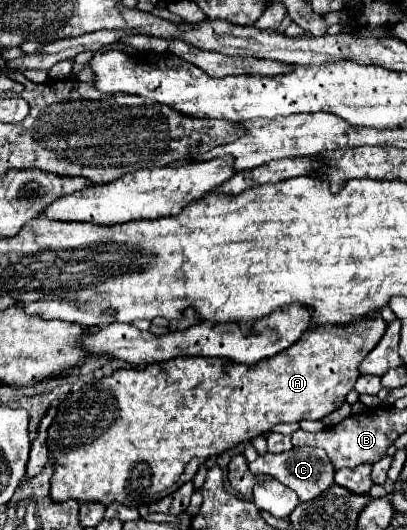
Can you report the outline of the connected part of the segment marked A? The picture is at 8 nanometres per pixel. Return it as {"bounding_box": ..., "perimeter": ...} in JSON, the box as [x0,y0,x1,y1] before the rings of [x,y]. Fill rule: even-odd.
{"bounding_box":[48,319,386,507],"perimeter":[[[358,319],[354,323],[346,323],[346,325],[310,325],[302,337],[288,347],[286,351],[270,357],[270,359],[262,359],[254,365],[242,365],[242,363],[232,363],[230,359],[222,359],[222,357],[176,357],[176,359],[168,359],[162,363],[152,363],[148,365],[144,371],[138,369],[118,369],[112,377],[102,377],[98,381],[86,383],[82,389],[68,393],[66,399],[62,401],[62,405],[58,407],[58,413],[52,421],[52,425],[48,427],[48,453],[50,453],[50,461],[54,465],[54,475],[50,479],[50,497],[52,501],[94,501],[94,503],[102,503],[102,505],[110,505],[110,503],[120,503],[126,507],[140,507],[140,505],[148,505],[156,499],[162,499],[170,493],[174,493],[178,487],[182,487],[186,481],[190,481],[198,467],[214,455],[220,455],[222,451],[236,447],[238,443],[250,441],[258,435],[264,435],[266,431],[270,431],[274,425],[278,423],[298,423],[302,419],[322,419],[326,415],[330,415],[332,411],[336,411],[346,395],[354,389],[354,383],[358,379],[358,365],[360,361],[374,349],[374,345],[378,345],[378,341],[382,339],[382,333],[386,331],[386,323],[384,319]]]}

